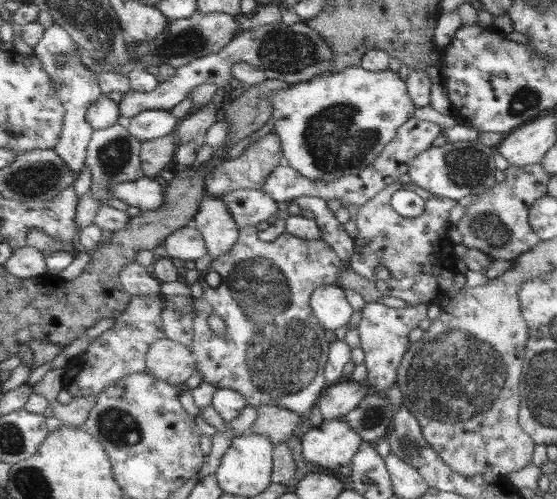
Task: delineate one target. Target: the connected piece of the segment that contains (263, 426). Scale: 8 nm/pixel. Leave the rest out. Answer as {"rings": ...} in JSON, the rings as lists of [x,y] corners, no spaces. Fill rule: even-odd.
{"rings":[[[275,405],[258,407],[258,419],[251,432],[268,436],[274,445],[292,440],[301,422],[301,415]]]}

